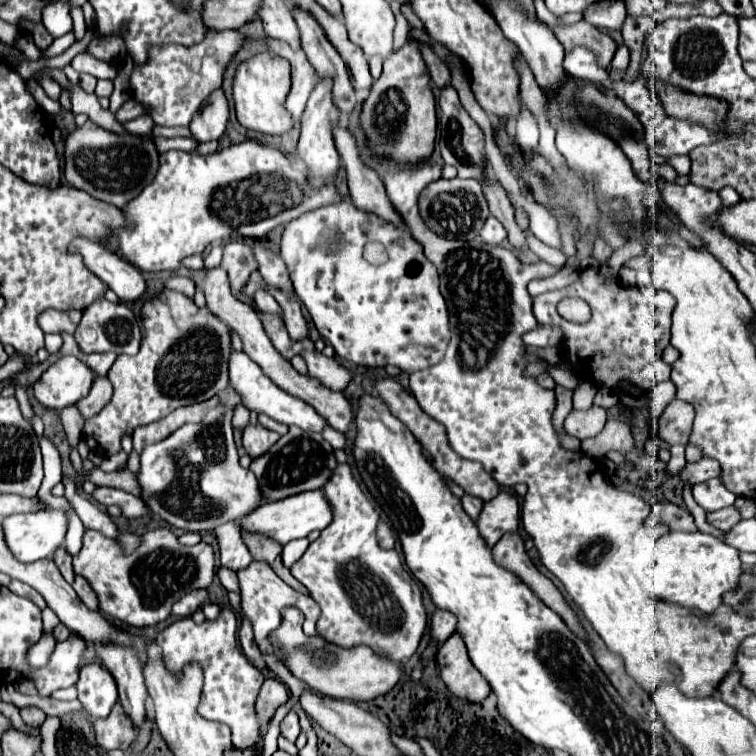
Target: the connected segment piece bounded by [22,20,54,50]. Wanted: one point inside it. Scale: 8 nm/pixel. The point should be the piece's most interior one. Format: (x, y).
(42, 39)

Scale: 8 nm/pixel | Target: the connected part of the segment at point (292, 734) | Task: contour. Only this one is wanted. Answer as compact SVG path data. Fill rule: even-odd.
M288 712L288 716L282 720L282 736L284 738L288 738L288 740L296 740L298 738L298 734L300 734L300 724L298 724L298 716L296 716L296 712Z

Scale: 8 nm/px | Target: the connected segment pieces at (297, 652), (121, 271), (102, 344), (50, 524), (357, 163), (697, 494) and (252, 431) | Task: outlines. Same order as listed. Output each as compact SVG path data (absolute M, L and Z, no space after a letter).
M292 608L282 612L282 626L276 628L270 634L270 640L276 644L282 644L286 648L286 660L284 666L300 680L308 684L310 690L322 692L324 696L338 698L338 700L354 700L354 702L368 702L374 700L390 688L398 684L400 678L400 666L392 660L382 660L376 656L368 646L356 646L356 648L340 648L332 642L322 640L320 636L306 636L302 632L304 616L302 612L296 612Z
M76 238L70 250L80 252L88 270L94 272L102 282L106 282L122 302L136 302L146 292L142 272L118 254L106 252L100 244Z
M96 300L86 310L74 334L78 346L84 354L92 352L114 352L114 354L128 354L136 356L142 342L142 326L136 314L126 304L112 304L108 300Z
M40 510L32 514L12 514L2 520L2 530L6 536L6 546L10 548L12 556L20 562L36 562L42 558L52 558L54 550L62 544L66 530L68 530L68 520L62 510Z
M338 124L334 128L334 142L346 168L350 198L354 206L366 212L374 212L376 216L390 220L390 224L398 224L398 228L404 228L406 224L402 224L402 218L398 216L398 212L394 212L390 200L386 200L386 190L380 176L360 160L354 136L346 130L346 126Z
M712 478L702 484L694 484L692 496L698 502L698 506L702 506L706 512L714 512L714 510L732 506L736 500L736 496L718 478Z
M246 426L244 428L244 448L250 458L262 456L262 452L268 452L278 442L278 434L270 432L262 426Z

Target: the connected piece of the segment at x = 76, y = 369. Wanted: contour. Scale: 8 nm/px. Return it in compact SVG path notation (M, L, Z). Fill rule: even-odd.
M62 356L34 384L34 398L46 406L62 410L76 404L90 392L94 372L76 356Z

